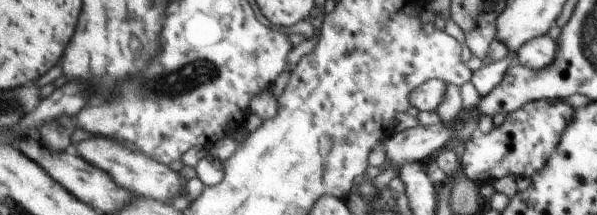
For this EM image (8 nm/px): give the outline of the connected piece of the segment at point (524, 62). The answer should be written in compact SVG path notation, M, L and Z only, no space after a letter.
M546 34L528 40L516 51L517 63L523 68L537 70L548 65L555 54L555 43Z

